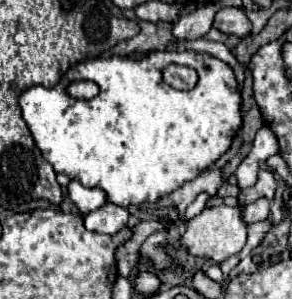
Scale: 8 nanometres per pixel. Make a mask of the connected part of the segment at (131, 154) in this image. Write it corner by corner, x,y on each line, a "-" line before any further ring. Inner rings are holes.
185,50
149,52
139,60
131,60
127,56
93,58
71,66
61,80
65,80
65,84
73,80
93,80
99,86
99,94
93,100
77,100
57,88
53,90
53,96
47,96
47,90
51,88
45,86
27,88
19,98
19,106
35,146
55,172
65,172
69,178
77,178
85,188
101,188
107,194
107,202
123,208
145,202
153,204
161,196
167,196
185,182
197,178
229,150
231,140
241,126
241,94
235,74
225,62
211,54
-
169,64
181,64
197,70
197,86
191,90
175,90
165,84
163,70

